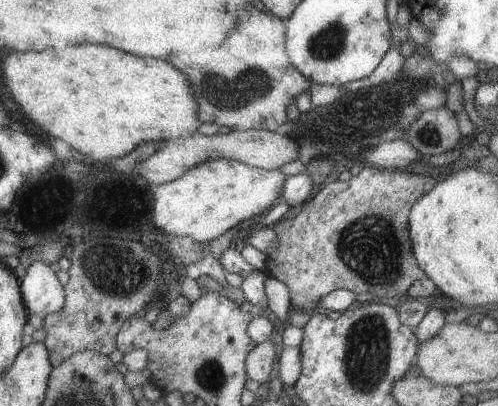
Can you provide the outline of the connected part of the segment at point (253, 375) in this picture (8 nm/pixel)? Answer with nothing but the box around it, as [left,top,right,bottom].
[244,337,276,386]

